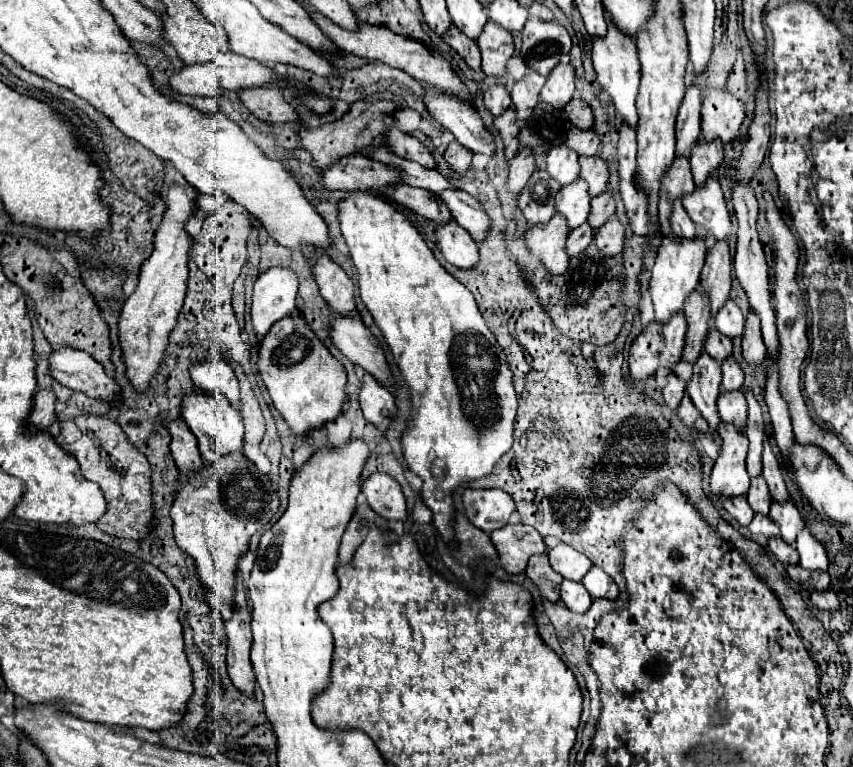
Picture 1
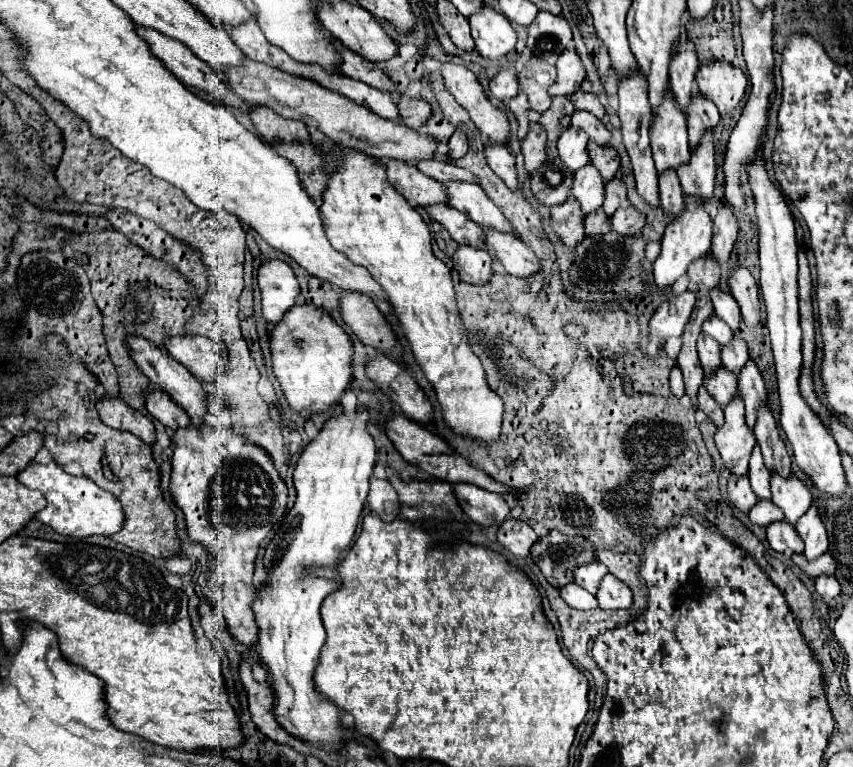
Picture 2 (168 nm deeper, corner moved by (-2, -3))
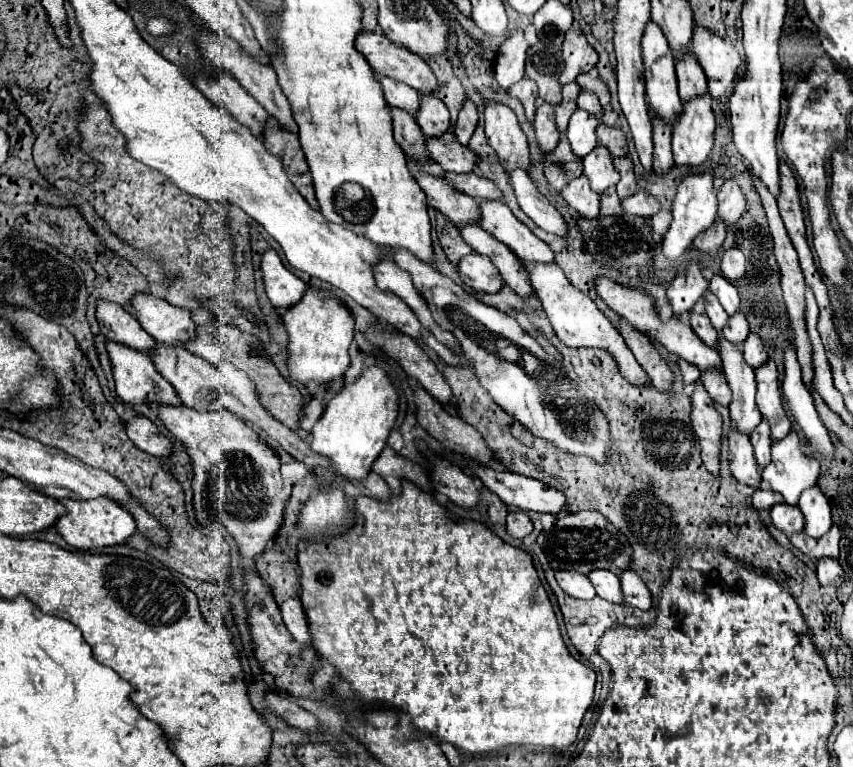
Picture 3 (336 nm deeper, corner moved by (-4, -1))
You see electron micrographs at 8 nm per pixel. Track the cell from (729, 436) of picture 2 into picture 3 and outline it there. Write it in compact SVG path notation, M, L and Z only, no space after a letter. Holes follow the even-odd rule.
M718 339L718 353L722 359L724 375L730 383L730 389L734 393L734 399L730 403L730 419L732 427L750 433L754 427L762 421L762 415L756 407L754 395L756 395L756 379L752 367L744 361L742 349L726 339Z

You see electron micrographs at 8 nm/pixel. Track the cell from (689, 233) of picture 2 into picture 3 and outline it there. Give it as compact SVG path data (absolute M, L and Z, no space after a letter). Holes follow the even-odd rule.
M690 173L684 175L676 187L676 197L672 201L672 223L668 233L664 235L662 251L668 259L678 259L692 245L694 237L710 227L716 221L716 189L712 173Z

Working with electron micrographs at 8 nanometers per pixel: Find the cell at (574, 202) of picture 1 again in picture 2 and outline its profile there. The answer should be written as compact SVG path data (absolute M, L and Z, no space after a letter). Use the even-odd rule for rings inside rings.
M586 165L584 169L578 169L574 173L574 183L572 183L570 193L578 199L582 213L588 215L602 207L604 181L600 181L600 173L596 173L596 169L592 169L592 165Z

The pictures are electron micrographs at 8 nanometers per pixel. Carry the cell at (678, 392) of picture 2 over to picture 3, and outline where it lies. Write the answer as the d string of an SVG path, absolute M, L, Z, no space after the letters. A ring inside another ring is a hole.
M678 359L678 365L680 365L680 373L682 373L682 377L684 377L684 383L686 383L686 385L694 385L694 383L698 381L698 377L700 377L698 367L694 367L692 363L688 363L688 361L684 361L684 359Z

